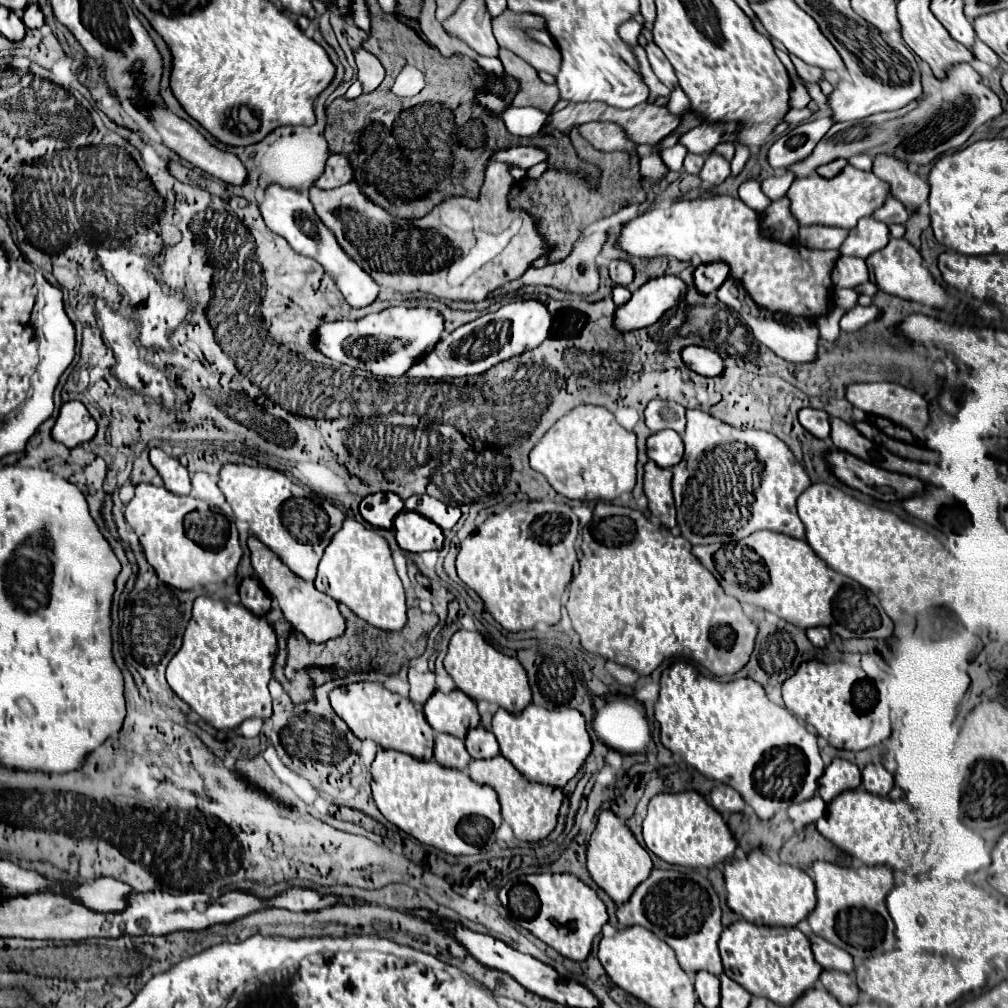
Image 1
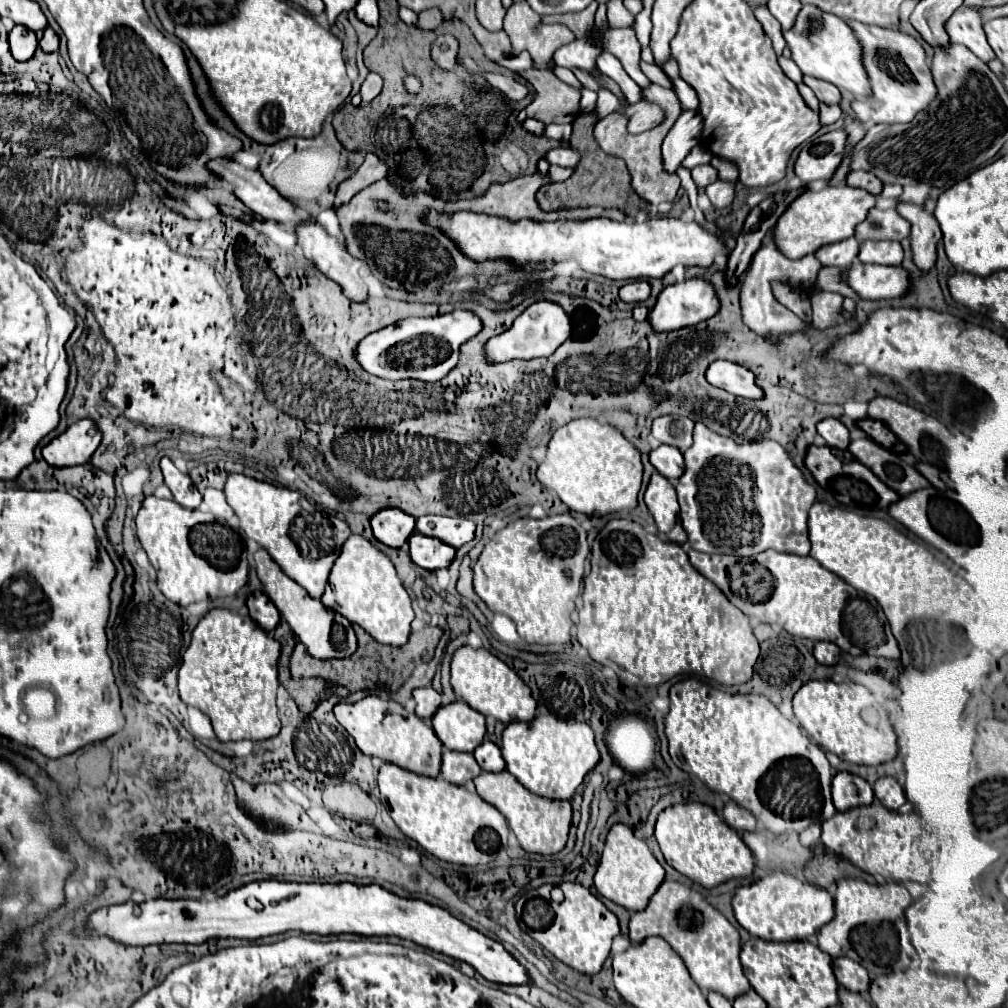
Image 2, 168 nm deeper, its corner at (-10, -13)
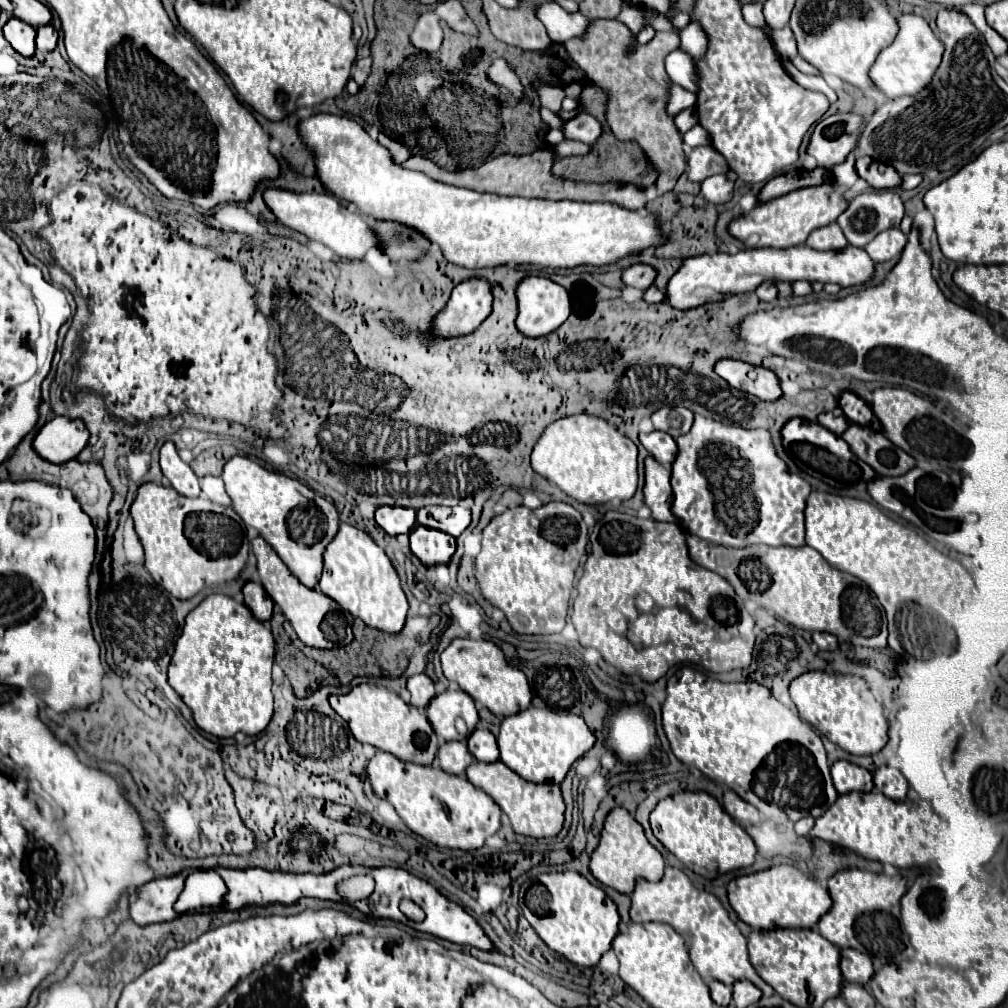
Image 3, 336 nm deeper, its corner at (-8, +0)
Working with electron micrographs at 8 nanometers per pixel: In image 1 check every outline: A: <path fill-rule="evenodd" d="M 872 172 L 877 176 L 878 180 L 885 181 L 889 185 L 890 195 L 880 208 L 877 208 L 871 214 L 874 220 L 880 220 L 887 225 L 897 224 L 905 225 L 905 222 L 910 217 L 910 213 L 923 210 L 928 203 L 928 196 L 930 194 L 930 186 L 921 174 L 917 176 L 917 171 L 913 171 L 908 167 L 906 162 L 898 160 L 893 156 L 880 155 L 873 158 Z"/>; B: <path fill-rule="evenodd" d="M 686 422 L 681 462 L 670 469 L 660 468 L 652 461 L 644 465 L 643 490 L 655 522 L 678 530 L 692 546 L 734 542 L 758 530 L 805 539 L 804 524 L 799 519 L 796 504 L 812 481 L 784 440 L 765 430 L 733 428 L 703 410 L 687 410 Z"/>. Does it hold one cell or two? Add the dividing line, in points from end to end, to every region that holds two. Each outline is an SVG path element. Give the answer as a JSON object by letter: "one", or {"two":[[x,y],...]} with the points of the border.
{"A":{"two":[[889,195],[894,196],[909,213]]},"B":{"two":[[670,468],[671,492],[677,529]]}}

